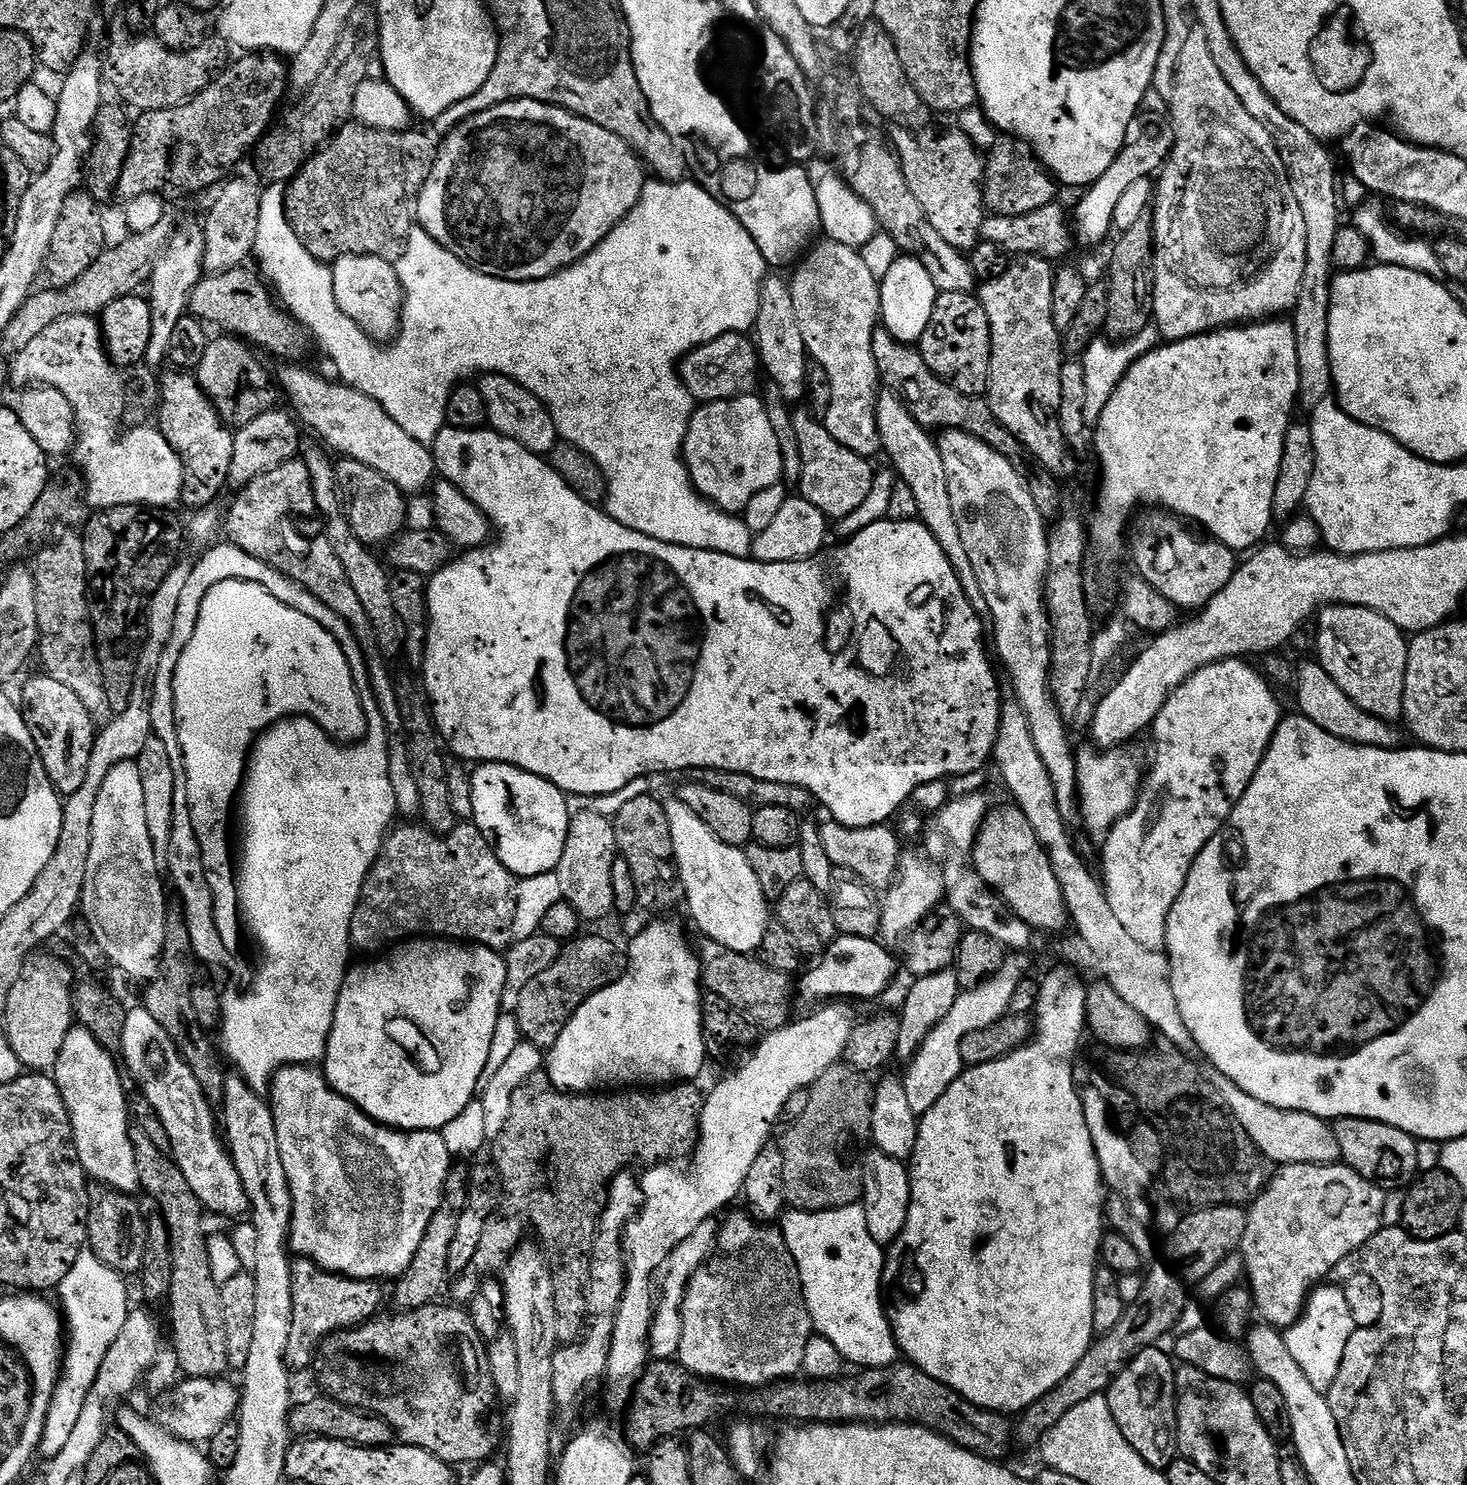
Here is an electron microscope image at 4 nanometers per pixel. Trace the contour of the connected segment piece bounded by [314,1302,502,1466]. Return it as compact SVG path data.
M431 1303L424 1308L412 1311L397 1311L396 1316L377 1315L375 1318L357 1324L355 1328L346 1328L343 1332L334 1332L324 1339L318 1349L318 1355L314 1361L314 1373L320 1379L323 1395L331 1396L332 1399L342 1402L348 1408L358 1408L362 1412L371 1412L373 1416L381 1416L387 1424L392 1427L395 1439L401 1444L409 1444L415 1448L426 1450L434 1454L438 1459L446 1461L453 1466L459 1464L479 1465L481 1462L488 1462L493 1459L496 1447L502 1444L502 1412L499 1407L488 1412L488 1404L484 1394L474 1398L474 1394L456 1394L456 1306L439 1308L439 1303Z

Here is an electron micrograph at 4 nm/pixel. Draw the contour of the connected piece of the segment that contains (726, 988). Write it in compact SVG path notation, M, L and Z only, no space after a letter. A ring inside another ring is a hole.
M707 938L701 941L700 948L698 944L700 979L707 991L718 994L718 998L726 998L746 1022L754 1022L756 1029L764 1034L777 1032L793 1019L794 980L789 973L774 970L747 952L735 952Z

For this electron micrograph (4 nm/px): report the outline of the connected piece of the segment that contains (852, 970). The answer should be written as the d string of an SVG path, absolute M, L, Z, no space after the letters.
M837 935L836 941L828 945L817 959L821 960L799 977L801 978L798 980L799 999L801 996L804 1000L832 1002L835 1001L832 1000L835 996L861 996L864 1000L872 1000L875 996L882 995L887 990L896 968L898 972L897 961L895 964L891 954L887 951L891 952L879 939L867 940Z

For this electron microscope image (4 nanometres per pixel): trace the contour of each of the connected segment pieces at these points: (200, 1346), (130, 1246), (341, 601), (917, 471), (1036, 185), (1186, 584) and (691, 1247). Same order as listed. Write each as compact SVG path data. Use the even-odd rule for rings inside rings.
M132 1128L132 1145L136 1151L140 1184L143 1191L157 1204L158 1215L163 1218L170 1234L172 1247L172 1344L176 1347L176 1360L184 1371L185 1377L211 1376L220 1378L229 1371L227 1358L226 1318L223 1317L222 1298L220 1297L221 1284L211 1273L209 1237L204 1234L204 1216L206 1209L203 1202L190 1190L190 1182L186 1182L186 1174L182 1174L180 1165L167 1151L163 1152L142 1129Z
M96 1186L91 1189L90 1203L88 1205L88 1242L87 1247L110 1270L119 1272L125 1278L139 1273L144 1266L144 1251L146 1250L146 1223L145 1213L140 1213L140 1208L135 1204L133 1197L127 1192L113 1192L110 1188Z
M303 459L291 460L270 470L270 474L254 478L235 494L236 501L229 506L228 512L226 508L222 520L223 531L228 531L227 543L300 584L330 606L330 610L346 623L351 622L352 618L346 612L342 613L342 608L346 608L346 588L350 587L350 582L346 570L342 570L342 562L338 562L338 554L334 554L334 546L330 546L327 531L322 530L310 470Z
M895 394L881 395L876 401L876 417L883 451L886 456L888 452L892 459L891 467L914 494L915 501L918 502L920 523L928 527L934 538L938 538L938 546L942 546L942 554L946 554L950 566L954 566L954 574L958 574L958 582L962 582L962 590L966 598L970 598L974 610L981 614L987 613L988 603L982 586L978 584L978 574L974 572L974 566L970 566L970 557L966 554L966 545L962 542L962 533L958 530L957 519L954 518L954 505L950 502L950 482L946 482L946 466L942 462L939 443L928 437L931 436L929 429L922 427L909 414L906 406Z
M1011 134L997 135L992 148L987 149L984 161L984 206L994 216L1034 214L1042 206L1057 203L1058 184L1037 160L1032 149Z
M1152 514L1145 524L1140 524L1136 528L1136 533L1130 536L1130 552L1132 548L1132 560L1136 563L1135 571L1162 594L1171 604L1176 605L1177 609L1196 608L1192 610L1202 610L1228 585L1230 578L1236 573L1238 567L1237 553L1233 549L1221 544L1219 540L1203 538L1204 540L1195 540L1177 517L1171 514Z
M715 1219L702 1222L702 1226L698 1226L698 1230L694 1230L692 1237L679 1244L672 1251L672 1255L669 1256L667 1265L662 1272L662 1287L658 1292L658 1303L652 1318L652 1329L648 1331L648 1347L653 1361L672 1360L679 1353L680 1343L682 1342L684 1295L693 1274L699 1270L700 1265L708 1261L709 1256L713 1255L717 1235L718 1224Z

